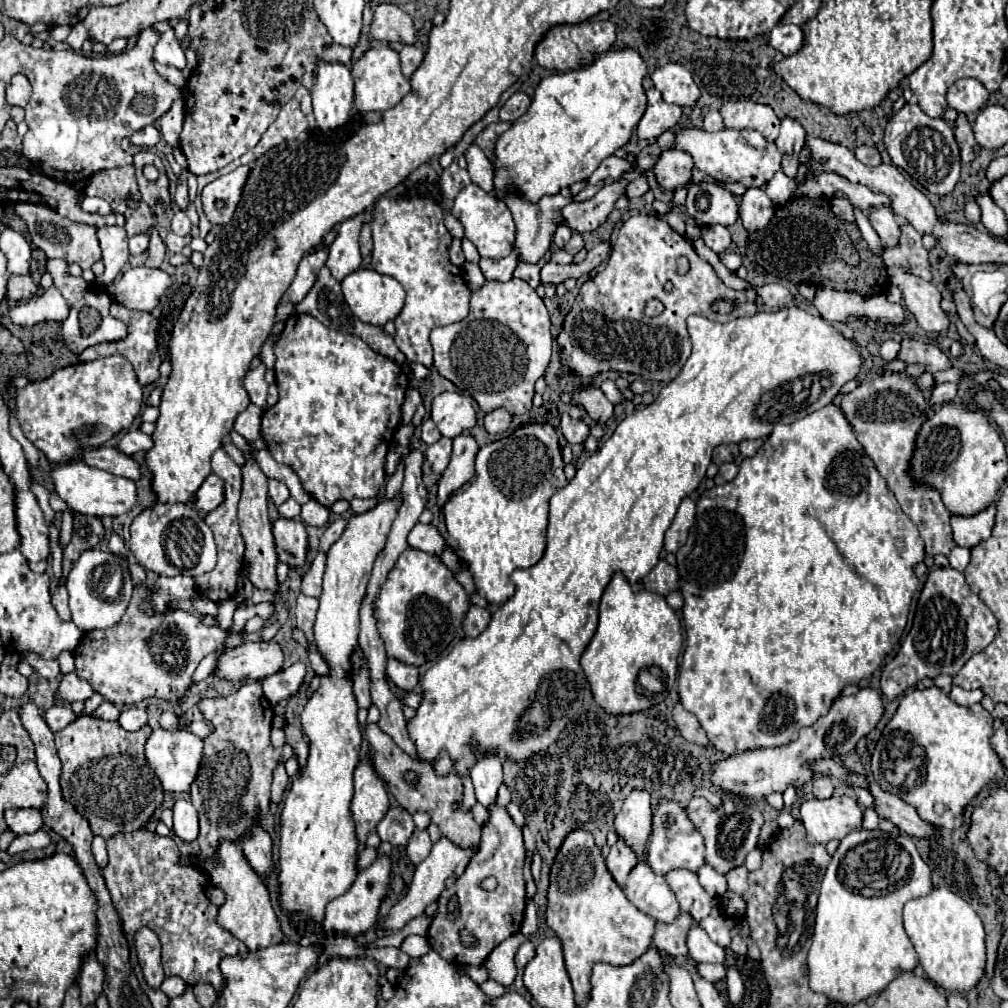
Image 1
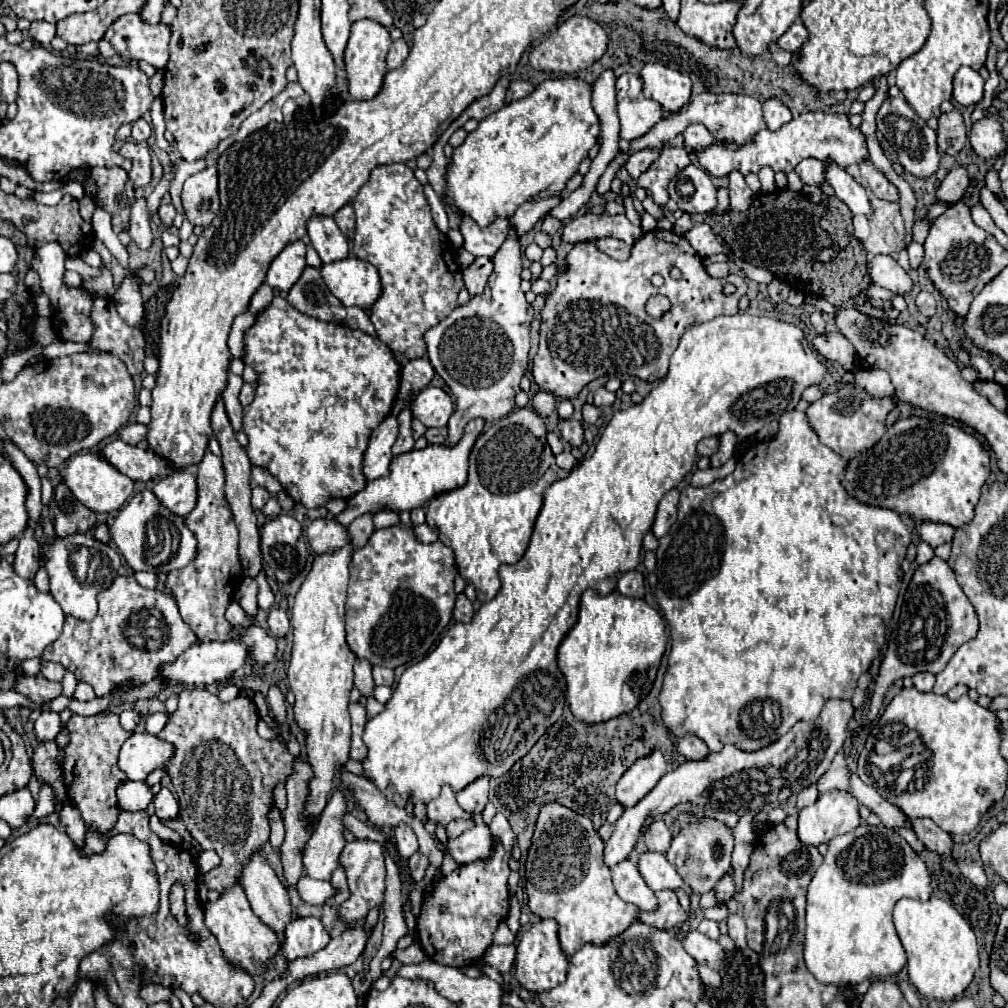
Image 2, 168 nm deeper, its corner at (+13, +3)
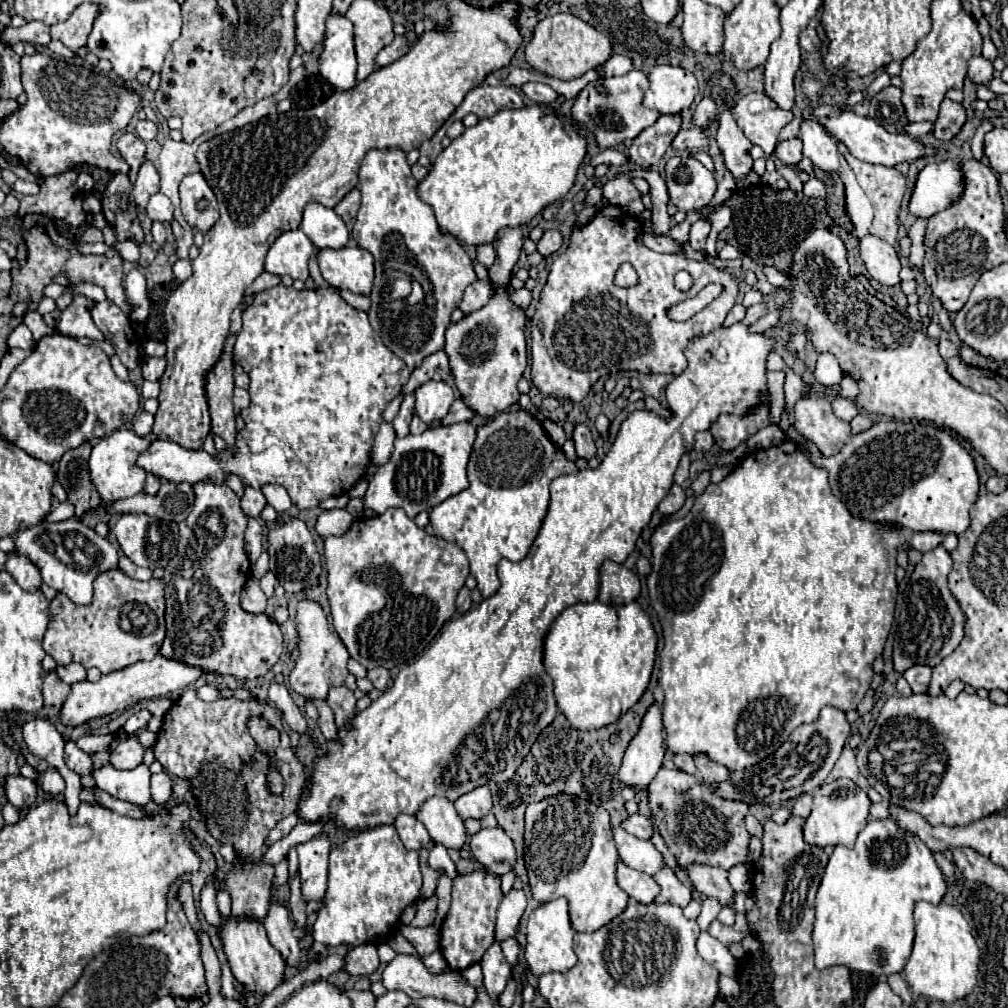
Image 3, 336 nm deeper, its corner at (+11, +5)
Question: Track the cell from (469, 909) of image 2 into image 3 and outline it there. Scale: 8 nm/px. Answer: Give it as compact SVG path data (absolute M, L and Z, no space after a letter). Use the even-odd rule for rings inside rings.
M477 870L455 878L451 910L441 926L441 952L453 970L465 970L479 962L485 950L495 942L495 912L503 900L499 882L499 876Z

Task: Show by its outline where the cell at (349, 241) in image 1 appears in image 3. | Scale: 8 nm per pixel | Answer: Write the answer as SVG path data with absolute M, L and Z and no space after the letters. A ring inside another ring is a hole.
M309 202L305 206L299 228L319 250L345 248L349 242L349 232L341 216L337 216L333 208L327 208L319 202Z

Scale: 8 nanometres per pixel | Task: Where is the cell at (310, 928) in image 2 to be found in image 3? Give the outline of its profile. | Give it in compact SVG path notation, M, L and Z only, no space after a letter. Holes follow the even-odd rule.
M393 826L357 832L329 854L327 894L313 926L315 942L325 946L361 946L393 938L401 912L419 900L421 884L419 856L401 844Z

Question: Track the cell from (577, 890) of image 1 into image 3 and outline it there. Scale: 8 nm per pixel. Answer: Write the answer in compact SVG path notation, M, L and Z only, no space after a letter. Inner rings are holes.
M557 794L525 810L525 866L533 898L551 902L565 896L577 932L595 932L625 910L629 896L615 880L617 862L619 854L605 808L579 796Z

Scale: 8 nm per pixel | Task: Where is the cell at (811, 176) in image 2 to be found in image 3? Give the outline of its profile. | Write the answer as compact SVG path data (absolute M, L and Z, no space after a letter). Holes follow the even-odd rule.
M789 138L789 140L781 140L775 150L773 156L779 158L783 164L787 166L797 166L797 162L801 160L801 140L799 138Z

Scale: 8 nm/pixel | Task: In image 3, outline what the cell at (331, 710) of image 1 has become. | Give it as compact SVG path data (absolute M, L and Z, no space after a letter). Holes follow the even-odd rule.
M303 600L297 606L297 628L299 628L299 636L301 642L309 642L309 650L303 650L293 672L289 674L289 688L295 690L297 694L303 694L305 698L315 696L315 698L327 698L327 692L331 686L343 684L345 676L347 676L347 660L349 660L349 652L345 648L345 644L341 642L341 638L329 630L329 622L327 616L323 612L323 608L313 602L313 600Z

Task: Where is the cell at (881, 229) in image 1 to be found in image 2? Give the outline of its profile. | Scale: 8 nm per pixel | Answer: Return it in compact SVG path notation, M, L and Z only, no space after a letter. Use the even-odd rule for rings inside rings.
M827 164L827 182L835 190L835 196L849 206L853 214L861 216L871 216L871 200L867 190L851 176L845 172L843 166L837 164Z

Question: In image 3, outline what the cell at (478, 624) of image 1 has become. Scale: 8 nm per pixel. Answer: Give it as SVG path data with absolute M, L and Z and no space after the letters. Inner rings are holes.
M463 586L463 588L459 590L459 594L457 594L457 612L459 612L459 614L463 614L463 612L467 612L469 608L471 608L469 588L467 588L467 586Z

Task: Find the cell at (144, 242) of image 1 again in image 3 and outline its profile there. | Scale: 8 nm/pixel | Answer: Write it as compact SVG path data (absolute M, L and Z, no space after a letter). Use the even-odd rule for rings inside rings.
M119 242L119 244L115 244L115 246L117 246L119 254L121 254L127 262L131 262L133 266L137 266L137 262L139 262L139 246L137 246L135 242Z

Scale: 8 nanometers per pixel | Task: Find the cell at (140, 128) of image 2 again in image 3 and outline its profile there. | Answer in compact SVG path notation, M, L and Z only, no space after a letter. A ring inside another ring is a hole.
M141 120L137 122L137 134L141 140L153 140L157 136L157 126L151 120Z

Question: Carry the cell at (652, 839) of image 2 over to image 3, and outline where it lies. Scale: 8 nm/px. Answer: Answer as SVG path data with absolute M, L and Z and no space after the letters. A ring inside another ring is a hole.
M631 814L631 816L627 816L627 818L621 822L621 826L623 826L629 834L633 834L633 836L637 836L637 838L649 840L651 834L653 834L653 824L651 824L651 820L647 820L647 818L641 816L641 814Z

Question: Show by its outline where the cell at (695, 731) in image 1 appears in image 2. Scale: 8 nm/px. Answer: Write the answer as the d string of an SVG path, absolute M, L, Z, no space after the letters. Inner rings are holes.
M683 734L677 738L677 750L683 754L687 760L699 760L709 754L709 748L703 740L695 738L693 734Z

